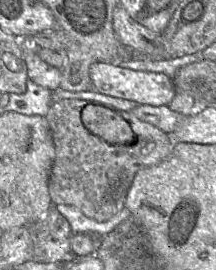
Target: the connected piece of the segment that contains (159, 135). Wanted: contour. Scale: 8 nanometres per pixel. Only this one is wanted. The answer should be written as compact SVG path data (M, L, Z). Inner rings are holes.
M62 99L54 101L46 115L55 146L55 159L49 176L49 194L52 205L71 205L84 215L98 222L104 222L125 207L128 191L141 169L159 164L172 153L174 140L172 136L155 125L138 119L132 112L119 110L104 103L84 99ZM90 106L105 106L119 112L131 125L136 138L131 144L109 144L90 132L82 121L82 111Z

